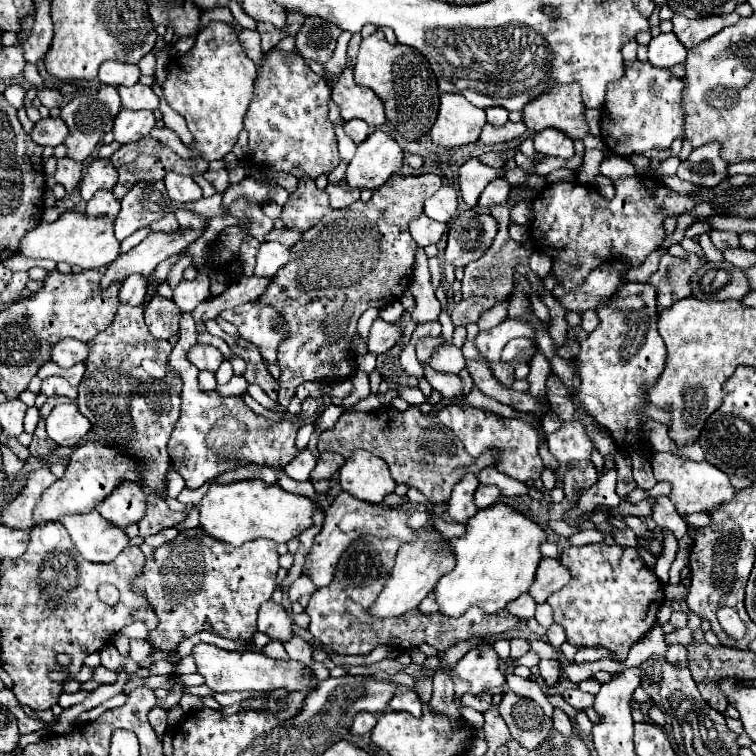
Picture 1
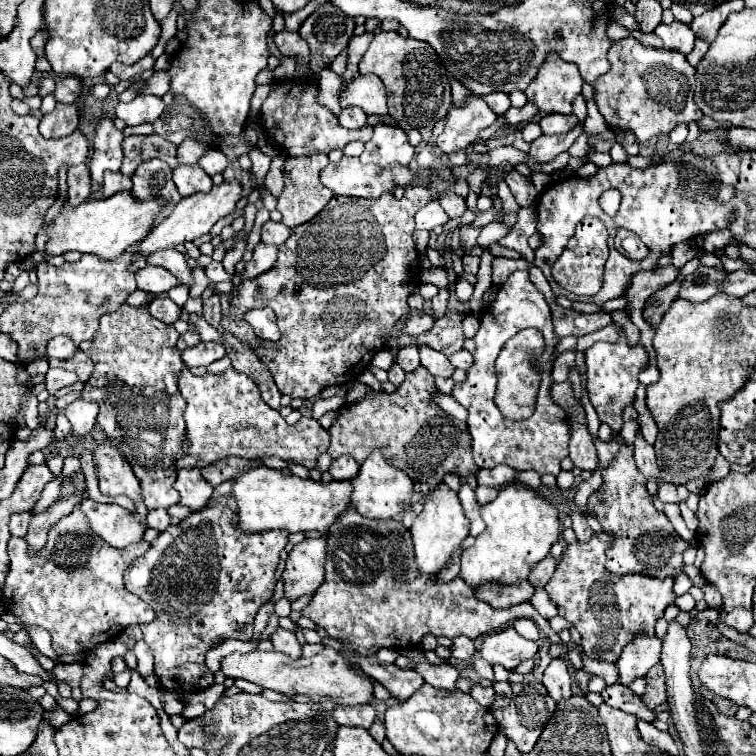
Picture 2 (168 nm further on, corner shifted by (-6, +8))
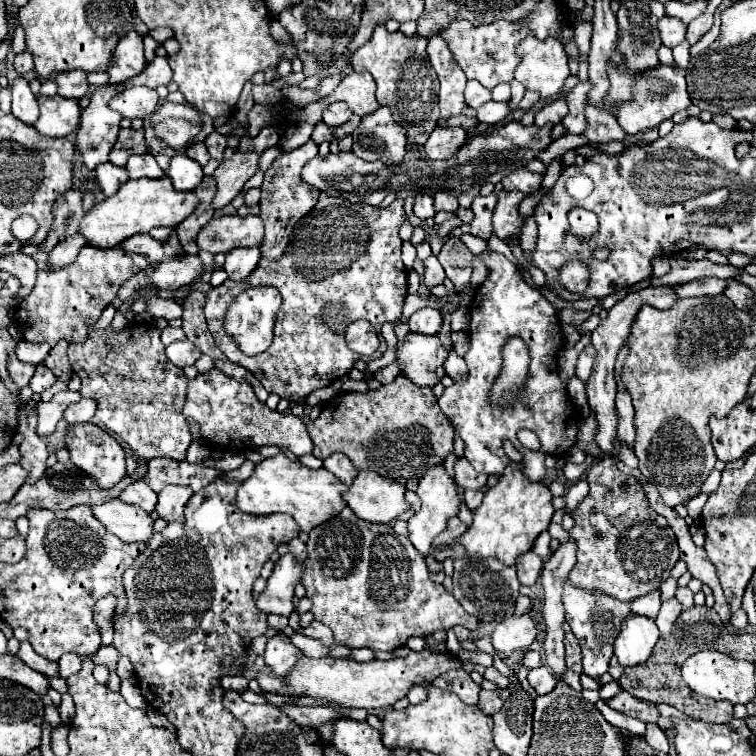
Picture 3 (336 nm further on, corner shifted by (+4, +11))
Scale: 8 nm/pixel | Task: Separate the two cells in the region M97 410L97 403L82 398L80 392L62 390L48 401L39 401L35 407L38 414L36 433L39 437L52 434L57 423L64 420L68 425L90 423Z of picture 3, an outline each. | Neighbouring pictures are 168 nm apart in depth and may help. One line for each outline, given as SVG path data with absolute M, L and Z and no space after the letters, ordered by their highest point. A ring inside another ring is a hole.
M66 389L58 392L48 401L39 401L35 407L38 414L37 436L44 438L52 434L57 427L57 423L64 419L67 406L78 402L81 397L80 392Z
M81 397L78 402L67 406L63 420L68 425L90 423L96 410L97 403L95 403L95 400Z

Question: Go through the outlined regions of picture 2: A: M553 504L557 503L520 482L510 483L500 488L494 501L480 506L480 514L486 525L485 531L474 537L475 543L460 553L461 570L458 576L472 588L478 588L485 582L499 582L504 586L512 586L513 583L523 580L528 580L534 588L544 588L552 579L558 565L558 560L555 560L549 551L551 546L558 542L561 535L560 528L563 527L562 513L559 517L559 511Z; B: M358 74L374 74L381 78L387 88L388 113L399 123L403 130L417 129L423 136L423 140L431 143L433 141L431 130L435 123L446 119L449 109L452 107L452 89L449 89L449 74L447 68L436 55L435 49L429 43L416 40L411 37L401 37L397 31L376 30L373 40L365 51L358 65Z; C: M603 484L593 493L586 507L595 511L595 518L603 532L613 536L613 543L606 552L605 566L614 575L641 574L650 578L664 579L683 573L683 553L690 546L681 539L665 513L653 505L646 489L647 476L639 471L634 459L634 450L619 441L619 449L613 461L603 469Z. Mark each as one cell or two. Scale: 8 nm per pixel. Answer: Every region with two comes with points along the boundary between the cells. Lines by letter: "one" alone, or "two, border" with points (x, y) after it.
A: two, border (549, 555), (547, 554), (538, 560), (530, 568), (528, 579)
B: one
C: one

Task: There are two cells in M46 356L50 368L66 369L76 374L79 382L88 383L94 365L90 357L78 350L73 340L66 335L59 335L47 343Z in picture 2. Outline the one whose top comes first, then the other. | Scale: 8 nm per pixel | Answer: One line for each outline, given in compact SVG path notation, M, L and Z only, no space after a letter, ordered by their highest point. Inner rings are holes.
M59 335L47 343L46 356L52 359L65 360L75 355L77 351L78 346L75 346L73 340L67 338L66 335Z
M78 350L69 359L59 360L49 358L50 368L66 369L76 374L79 382L88 383L93 373L94 365L90 357Z

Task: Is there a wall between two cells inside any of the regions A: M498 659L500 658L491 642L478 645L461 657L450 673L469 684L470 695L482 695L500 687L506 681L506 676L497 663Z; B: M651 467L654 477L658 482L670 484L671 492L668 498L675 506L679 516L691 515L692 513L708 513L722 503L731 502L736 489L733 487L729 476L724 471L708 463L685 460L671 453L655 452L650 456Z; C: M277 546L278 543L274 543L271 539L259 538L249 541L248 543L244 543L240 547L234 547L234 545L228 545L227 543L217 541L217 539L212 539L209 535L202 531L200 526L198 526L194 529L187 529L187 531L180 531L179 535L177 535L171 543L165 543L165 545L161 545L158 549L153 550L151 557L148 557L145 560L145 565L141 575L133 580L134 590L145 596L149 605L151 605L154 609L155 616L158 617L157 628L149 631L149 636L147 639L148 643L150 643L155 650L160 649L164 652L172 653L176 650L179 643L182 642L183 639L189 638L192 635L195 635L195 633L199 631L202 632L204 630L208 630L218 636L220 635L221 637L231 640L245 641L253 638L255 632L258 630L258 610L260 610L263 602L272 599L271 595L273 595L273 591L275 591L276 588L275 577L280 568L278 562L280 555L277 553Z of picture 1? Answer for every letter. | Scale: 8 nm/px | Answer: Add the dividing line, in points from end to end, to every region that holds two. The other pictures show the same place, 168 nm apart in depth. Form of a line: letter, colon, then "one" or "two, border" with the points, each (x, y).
A: one
B: one
C: one

